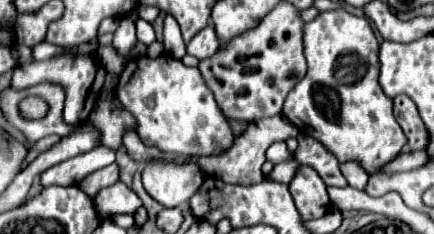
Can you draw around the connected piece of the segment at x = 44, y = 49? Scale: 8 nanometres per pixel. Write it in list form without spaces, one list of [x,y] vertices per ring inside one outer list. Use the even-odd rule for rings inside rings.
[[[39,43],[39,45],[35,45],[35,47],[31,49],[31,59],[33,59],[33,61],[43,61],[43,59],[53,57],[55,51],[57,51],[55,45],[51,45],[51,43]]]

